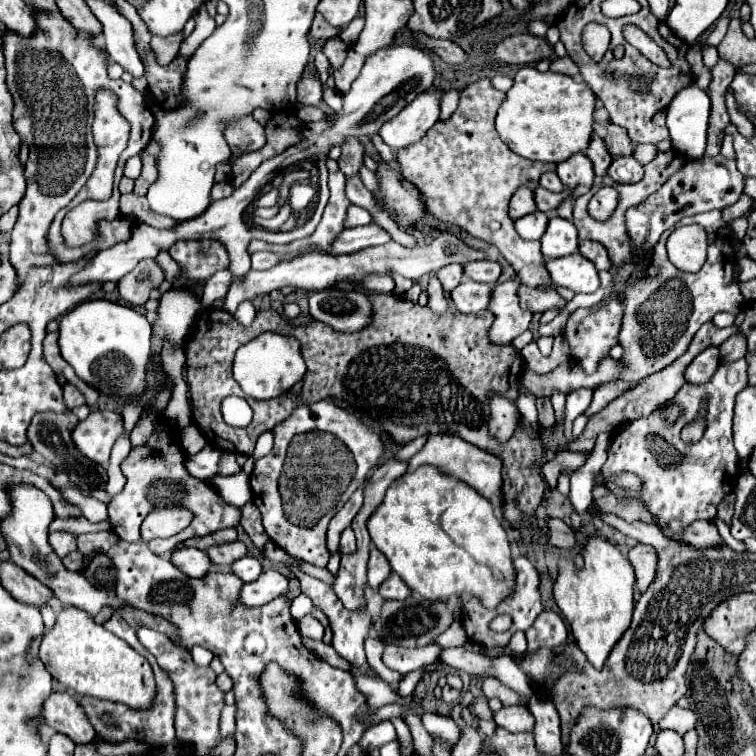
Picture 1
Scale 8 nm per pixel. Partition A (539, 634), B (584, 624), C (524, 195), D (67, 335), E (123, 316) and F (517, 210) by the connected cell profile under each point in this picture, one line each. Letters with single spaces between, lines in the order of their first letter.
A
B
C F
D E

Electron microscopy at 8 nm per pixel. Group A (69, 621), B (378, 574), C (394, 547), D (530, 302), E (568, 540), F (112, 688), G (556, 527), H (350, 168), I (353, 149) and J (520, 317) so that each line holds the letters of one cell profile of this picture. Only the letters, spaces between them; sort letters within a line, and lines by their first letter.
A F
B
C
D
E G
H I
J

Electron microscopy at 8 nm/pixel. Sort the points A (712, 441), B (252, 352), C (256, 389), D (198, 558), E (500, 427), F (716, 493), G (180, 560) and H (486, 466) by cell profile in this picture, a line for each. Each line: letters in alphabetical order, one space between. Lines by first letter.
A F
B C
D G
E
H

